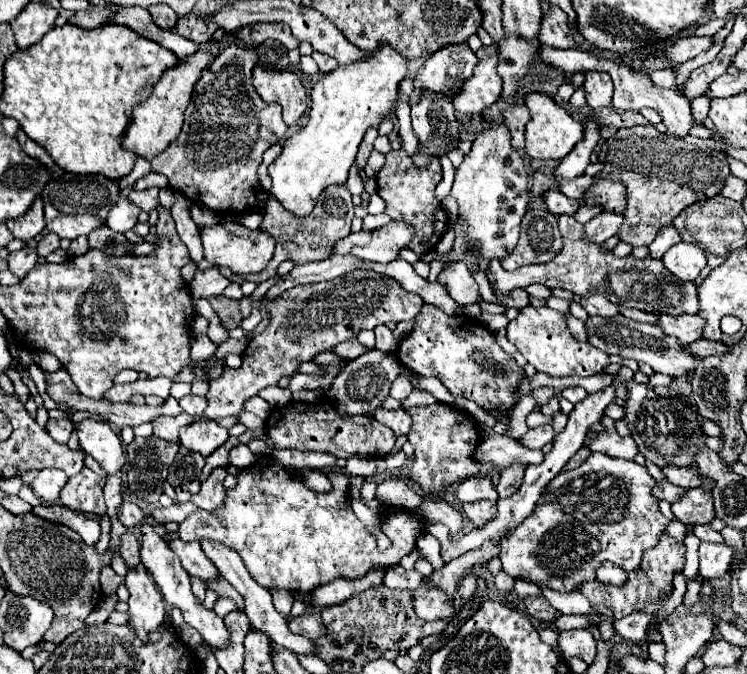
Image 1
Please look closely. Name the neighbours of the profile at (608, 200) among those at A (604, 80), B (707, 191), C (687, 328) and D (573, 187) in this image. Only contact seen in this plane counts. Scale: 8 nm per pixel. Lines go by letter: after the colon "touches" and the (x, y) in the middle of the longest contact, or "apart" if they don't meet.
A: apart
B: touches (620, 181)
C: apart
D: touches (588, 189)

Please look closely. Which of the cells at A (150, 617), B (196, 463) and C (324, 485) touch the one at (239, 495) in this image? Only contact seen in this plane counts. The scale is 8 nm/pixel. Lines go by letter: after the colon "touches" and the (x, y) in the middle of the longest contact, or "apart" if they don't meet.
A: apart
B: apart
C: touches (312, 488)

